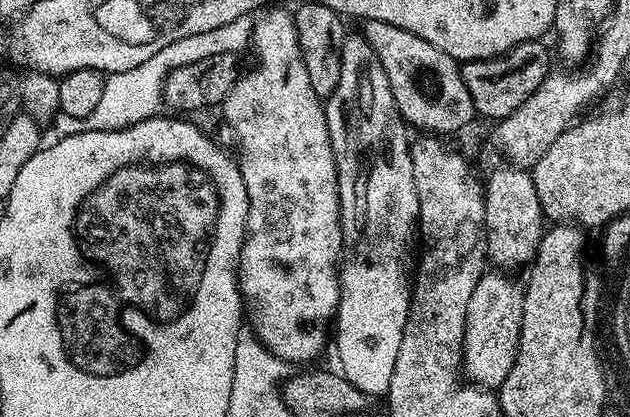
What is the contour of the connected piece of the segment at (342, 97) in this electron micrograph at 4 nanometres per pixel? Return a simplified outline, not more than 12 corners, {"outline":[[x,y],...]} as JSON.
{"outline":[[345,36],[338,171],[339,372],[383,398],[420,204],[378,55]]}

